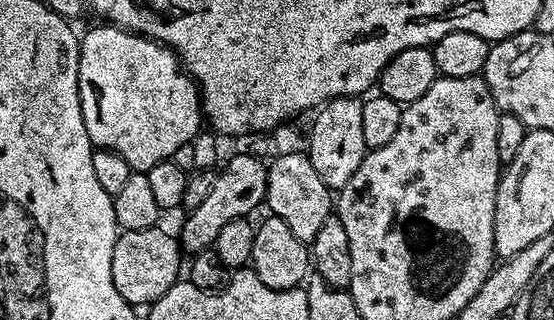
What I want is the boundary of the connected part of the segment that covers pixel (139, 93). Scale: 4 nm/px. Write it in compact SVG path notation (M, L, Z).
M97 23L94 29L82 32L79 37L79 103L83 111L83 127L97 149L109 149L127 159L139 173L148 173L155 163L168 161L183 144L193 141L203 129L201 95L196 81L185 72L178 54L154 41L120 29L112 23Z

